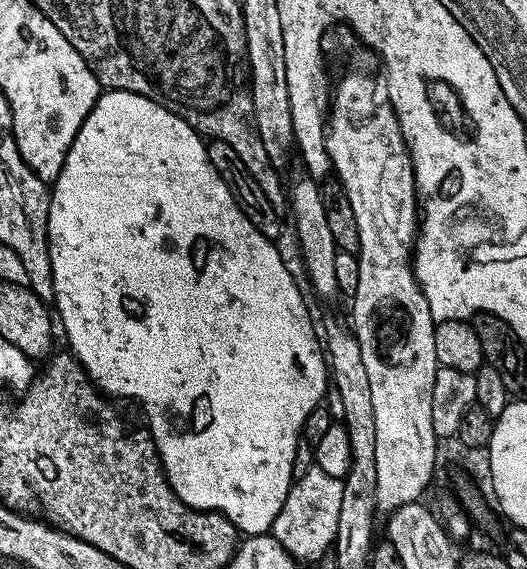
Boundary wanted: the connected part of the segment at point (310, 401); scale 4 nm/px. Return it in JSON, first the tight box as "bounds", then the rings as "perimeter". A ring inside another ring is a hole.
{"bounds":[48,89,330,535],"perimeter":[[[121,89],[101,92],[96,106],[82,123],[50,193],[48,250],[54,279],[54,313],[59,324],[60,321],[64,324],[64,333],[68,336],[67,348],[80,360],[84,372],[101,393],[112,399],[137,397],[144,401],[147,428],[156,442],[164,474],[174,495],[178,495],[178,499],[192,509],[223,513],[241,534],[264,535],[275,526],[284,497],[292,488],[291,464],[294,462],[295,445],[302,437],[307,416],[325,400],[330,370],[318,333],[316,337],[316,329],[312,326],[308,305],[300,294],[300,285],[284,266],[279,251],[272,246],[275,245],[273,238],[262,235],[262,231],[250,223],[240,208],[235,192],[208,193],[208,189],[221,188],[221,185],[220,172],[208,158],[205,138],[180,116],[141,93],[127,93]],[[140,277],[148,277],[148,281],[144,281],[144,297],[140,297]]]}

